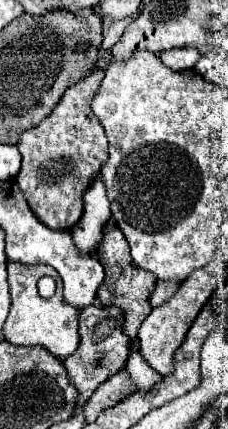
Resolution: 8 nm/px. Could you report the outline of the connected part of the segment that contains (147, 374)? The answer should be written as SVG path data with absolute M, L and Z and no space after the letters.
M136 350L128 356L128 362L124 370L130 376L130 382L134 384L134 392L150 392L158 382L164 380L162 374L158 374Z

